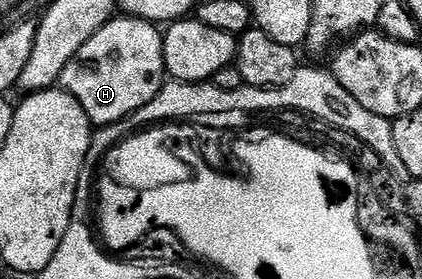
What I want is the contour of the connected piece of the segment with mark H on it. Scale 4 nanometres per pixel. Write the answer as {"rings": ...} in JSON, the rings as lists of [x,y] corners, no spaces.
{"rings":[[[116,17],[97,29],[81,45],[81,53],[65,65],[61,87],[81,101],[81,109],[85,109],[92,124],[108,127],[149,105],[164,82],[163,31],[144,19]]]}

